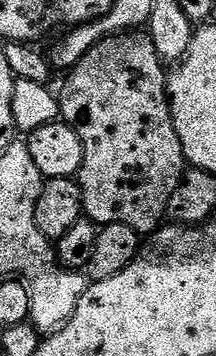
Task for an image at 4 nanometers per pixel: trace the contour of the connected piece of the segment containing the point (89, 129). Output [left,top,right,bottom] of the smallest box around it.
[58,30,186,234]

